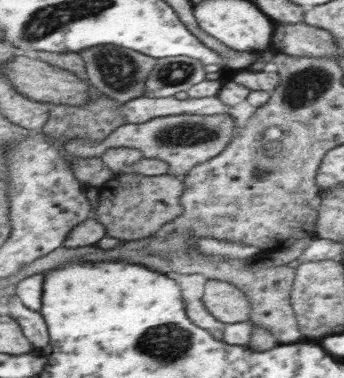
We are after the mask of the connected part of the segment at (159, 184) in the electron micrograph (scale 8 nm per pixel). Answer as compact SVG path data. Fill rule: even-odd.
M126 173L100 188L96 219L104 224L108 236L123 242L152 237L158 234L162 225L168 224L183 212L182 204L178 204L180 194L182 182L176 180L174 175L143 176Z

